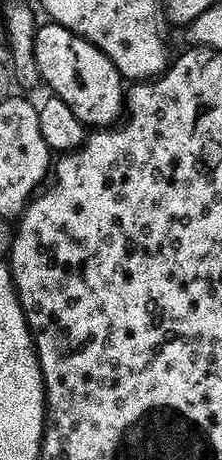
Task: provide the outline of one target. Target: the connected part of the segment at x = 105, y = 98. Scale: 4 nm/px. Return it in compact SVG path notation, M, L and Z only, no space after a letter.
M45 21L33 36L33 56L39 65L42 84L46 88L49 86L53 90L50 92L62 99L86 128L104 129L122 118L127 91L121 74L91 41L63 25Z

